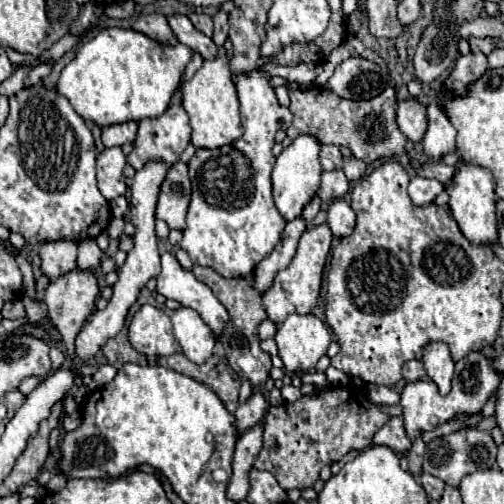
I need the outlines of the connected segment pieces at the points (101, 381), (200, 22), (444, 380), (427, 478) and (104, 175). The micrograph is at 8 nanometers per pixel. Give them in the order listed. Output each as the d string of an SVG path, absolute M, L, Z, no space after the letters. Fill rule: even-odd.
M106 364L98 368L98 370L93 374L92 381L88 385L88 388L94 392L103 388L106 384L110 383L115 375L117 374L118 369L112 365Z
M192 14L190 20L192 20L192 24L194 24L200 32L204 32L206 36L212 36L214 24L212 24L212 18L210 18L210 16L206 16L206 14Z
M430 342L424 350L424 368L428 378L438 386L440 394L450 392L450 380L454 374L454 360L450 356L448 344L444 342Z
M422 474L420 484L422 484L422 488L426 490L426 494L430 498L434 498L434 500L442 498L442 492L444 492L444 482L442 480L438 480L438 478L430 476L430 474Z
M118 146L106 148L98 156L98 188L106 200L126 194L124 166L126 166L126 156Z

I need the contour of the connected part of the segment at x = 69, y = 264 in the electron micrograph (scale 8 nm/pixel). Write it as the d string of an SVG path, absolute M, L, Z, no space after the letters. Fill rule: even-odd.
M62 240L56 244L42 244L40 258L42 258L42 274L50 280L60 278L66 272L76 268L76 250L78 246L70 240Z

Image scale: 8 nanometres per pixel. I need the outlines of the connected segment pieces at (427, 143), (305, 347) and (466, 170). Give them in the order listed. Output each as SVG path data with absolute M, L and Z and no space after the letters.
M436 102L428 106L428 130L424 134L422 148L432 160L440 160L444 154L456 152L456 128Z
M290 314L278 326L274 340L278 344L278 356L288 372L314 370L332 342L328 328L314 314Z
M458 164L458 170L452 182L446 186L450 194L450 210L454 220L460 226L460 232L476 246L476 244L492 244L498 240L498 220L494 212L496 194L494 194L494 178L486 168L472 166L472 164Z

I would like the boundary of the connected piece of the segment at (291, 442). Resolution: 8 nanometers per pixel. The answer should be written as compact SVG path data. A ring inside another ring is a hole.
M328 388L314 398L302 396L292 404L272 406L264 416L264 446L254 468L272 472L284 490L310 488L320 478L324 464L340 462L350 450L368 448L372 436L388 420L382 406L372 404L360 388Z

